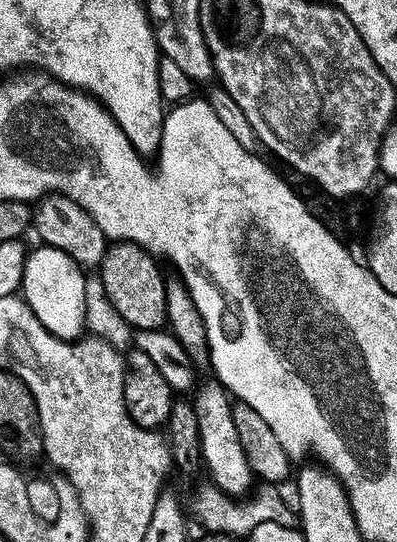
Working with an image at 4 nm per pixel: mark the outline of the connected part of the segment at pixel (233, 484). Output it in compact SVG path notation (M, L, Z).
M210 379L203 387L201 385L198 393L199 395L197 399L195 398L193 404L199 421L203 463L207 473L209 469L212 477L210 480L217 490L224 492L228 497L232 499L246 498L254 490L253 483L256 484L257 478L250 467L250 462L247 461L246 450L243 449L242 437L238 431L235 410L233 411L231 407L231 405L233 405L232 398L222 383L216 379Z

